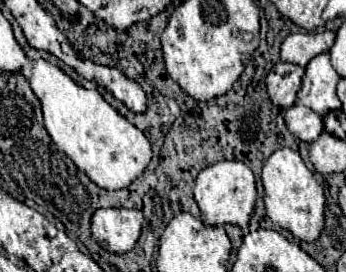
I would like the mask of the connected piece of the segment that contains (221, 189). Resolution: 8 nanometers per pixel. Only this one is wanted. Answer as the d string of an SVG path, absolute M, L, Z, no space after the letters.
M219 161L219 163L209 165L197 175L193 195L201 209L201 221L205 225L227 225L229 223L229 225L247 227L255 211L255 201L257 201L255 175L241 161Z

